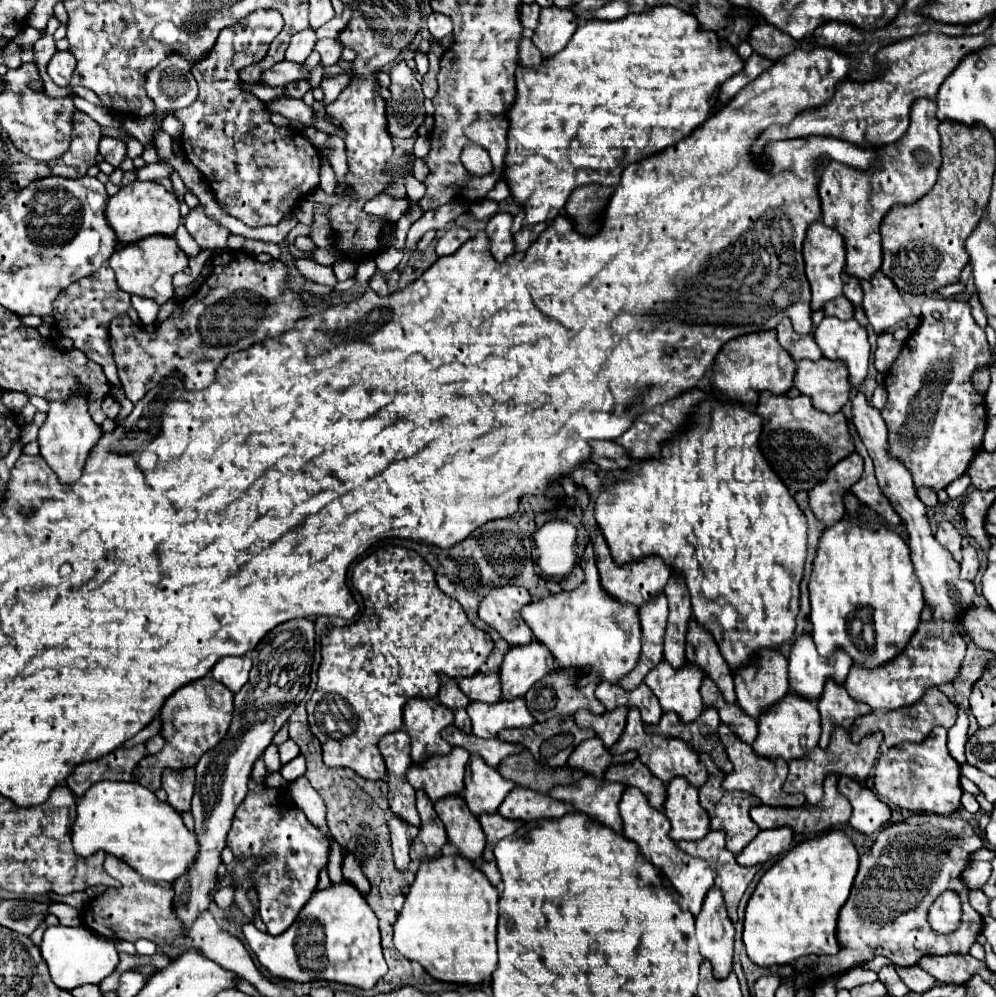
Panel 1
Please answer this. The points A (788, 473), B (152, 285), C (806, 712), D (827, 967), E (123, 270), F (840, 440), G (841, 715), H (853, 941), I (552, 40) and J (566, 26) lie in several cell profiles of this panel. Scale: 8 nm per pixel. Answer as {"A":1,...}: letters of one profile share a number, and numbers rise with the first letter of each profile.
{"A":1,"B":2,"C":3,"D":4,"E":2,"F":1,"G":5,"H":4,"I":6,"J":6}

